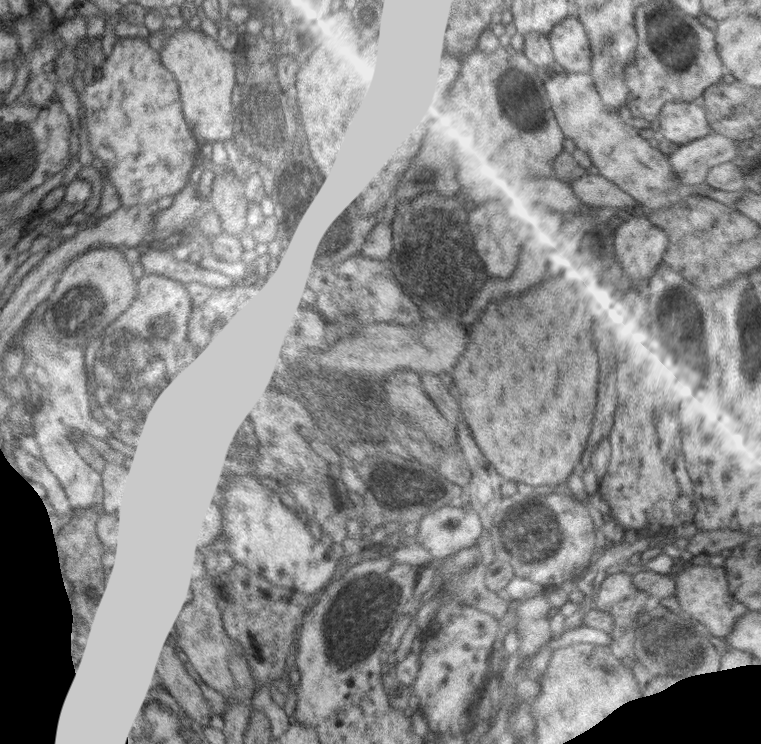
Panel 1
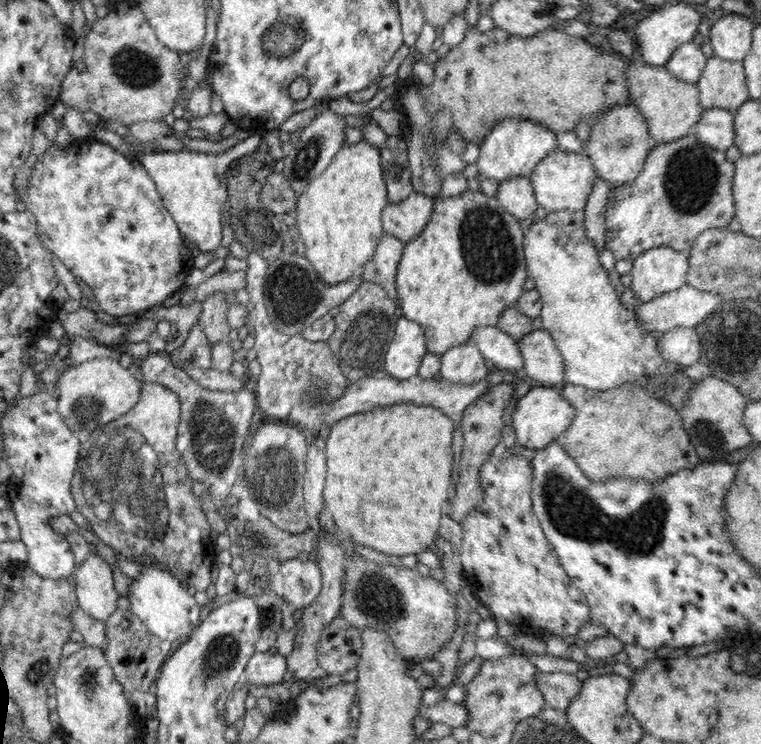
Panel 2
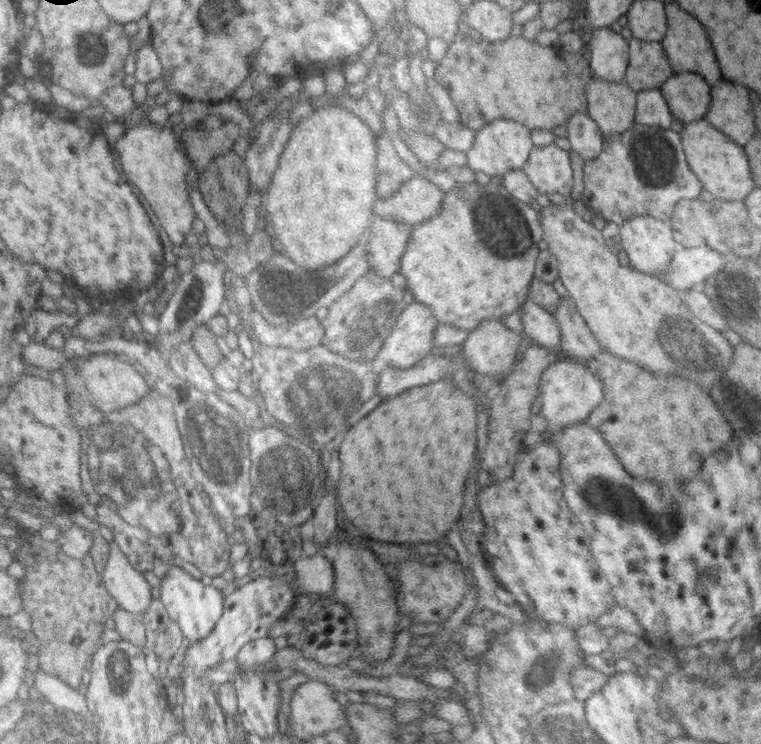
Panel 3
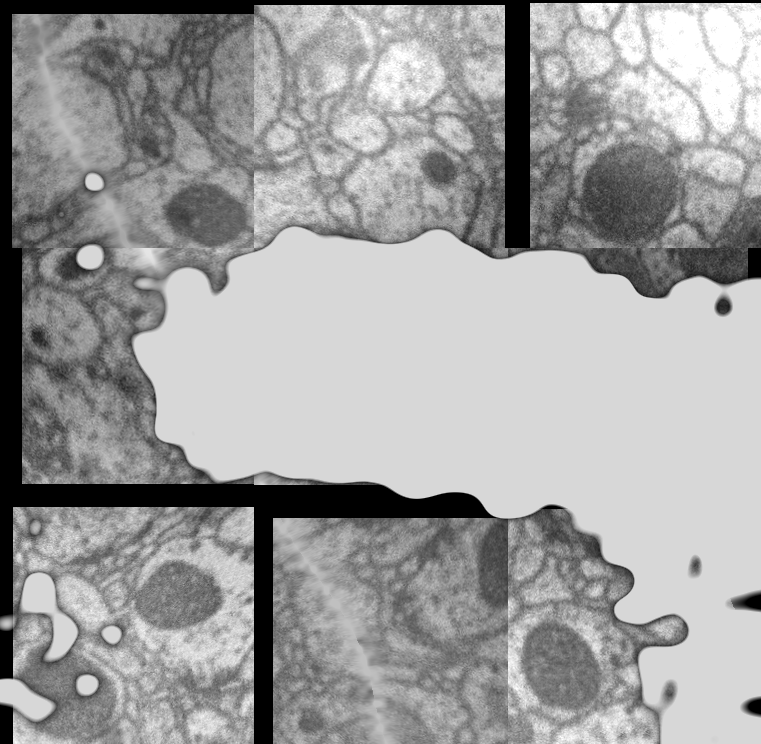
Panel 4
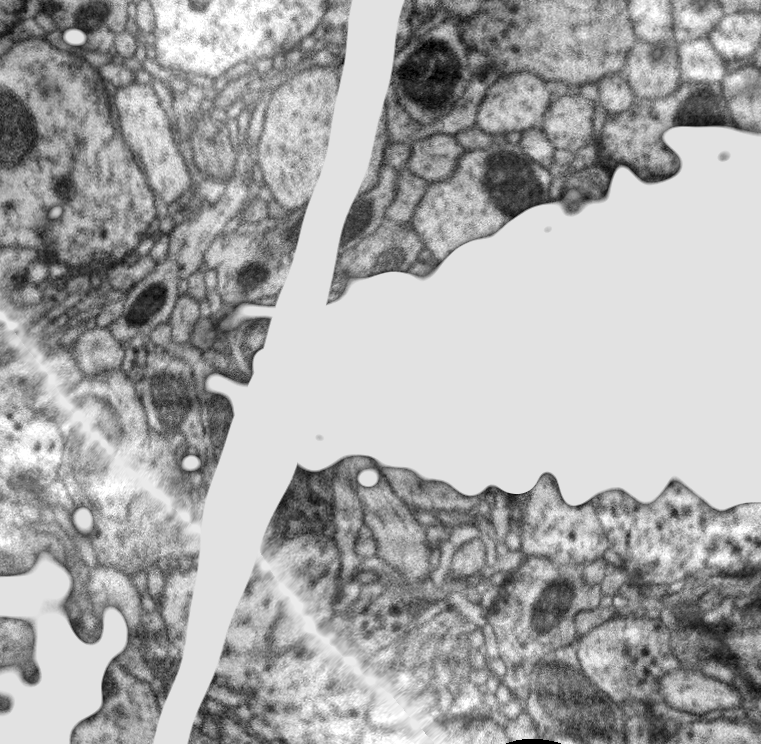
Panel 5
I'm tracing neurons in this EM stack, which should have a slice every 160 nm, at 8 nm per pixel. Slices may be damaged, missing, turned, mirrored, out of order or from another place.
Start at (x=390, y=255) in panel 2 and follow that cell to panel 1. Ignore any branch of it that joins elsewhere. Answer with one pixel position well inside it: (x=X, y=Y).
(x=431, y=170)

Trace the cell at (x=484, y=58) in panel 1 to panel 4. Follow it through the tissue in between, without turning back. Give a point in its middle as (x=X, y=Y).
(x=414, y=202)

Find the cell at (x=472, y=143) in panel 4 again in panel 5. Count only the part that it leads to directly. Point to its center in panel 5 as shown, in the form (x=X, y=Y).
(x=533, y=141)

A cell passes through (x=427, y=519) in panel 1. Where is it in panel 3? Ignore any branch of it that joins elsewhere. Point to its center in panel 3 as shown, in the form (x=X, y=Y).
(x=316, y=573)

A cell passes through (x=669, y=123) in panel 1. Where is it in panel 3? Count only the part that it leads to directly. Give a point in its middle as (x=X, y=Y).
(x=648, y=242)

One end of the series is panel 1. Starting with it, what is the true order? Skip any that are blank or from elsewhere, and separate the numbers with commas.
1, 2, 3, 5, 4

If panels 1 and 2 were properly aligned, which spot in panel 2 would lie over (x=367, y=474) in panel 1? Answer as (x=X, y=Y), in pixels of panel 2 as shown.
(x=226, y=534)

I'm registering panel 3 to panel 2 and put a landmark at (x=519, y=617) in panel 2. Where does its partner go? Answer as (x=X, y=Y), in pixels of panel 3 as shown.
(x=530, y=602)

